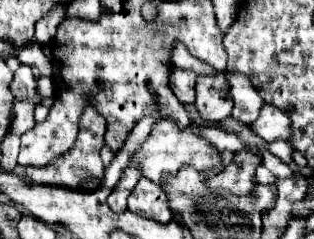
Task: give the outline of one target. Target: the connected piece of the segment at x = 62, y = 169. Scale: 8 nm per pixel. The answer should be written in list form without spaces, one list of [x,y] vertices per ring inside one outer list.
[[[85,107],[85,111],[79,117],[79,135],[77,135],[75,145],[45,167],[27,167],[25,177],[31,179],[33,183],[61,185],[61,187],[69,187],[69,189],[75,189],[81,181],[85,181],[85,177],[103,177],[105,167],[99,157],[99,151],[105,145],[103,135],[105,135],[105,117],[101,117],[101,113],[95,111],[95,107]]]

